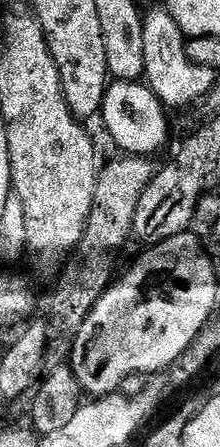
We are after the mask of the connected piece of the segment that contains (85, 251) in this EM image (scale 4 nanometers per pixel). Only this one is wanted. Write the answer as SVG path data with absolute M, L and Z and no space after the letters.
M120 157L116 159L108 168L99 172L96 180L96 203L91 206L90 215L87 218L83 237L76 249L75 259L68 264L62 273L58 289L46 295L41 294L37 298L37 312L47 320L56 319L60 324L54 327L57 331L66 336L66 339L74 337L85 323L86 317L92 310L93 305L104 295L108 287L111 286L114 274L114 259L118 251L131 240L132 222L136 212L136 205L144 192L145 180L140 179L141 160L136 157Z

